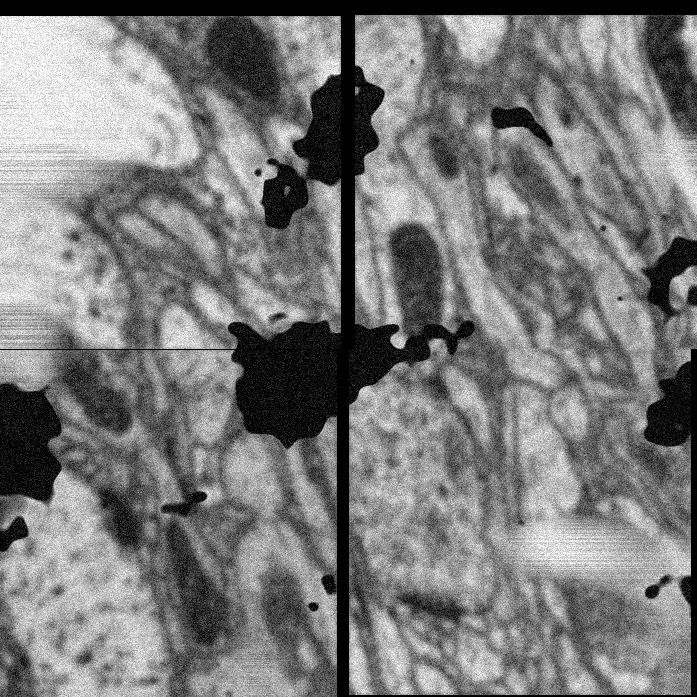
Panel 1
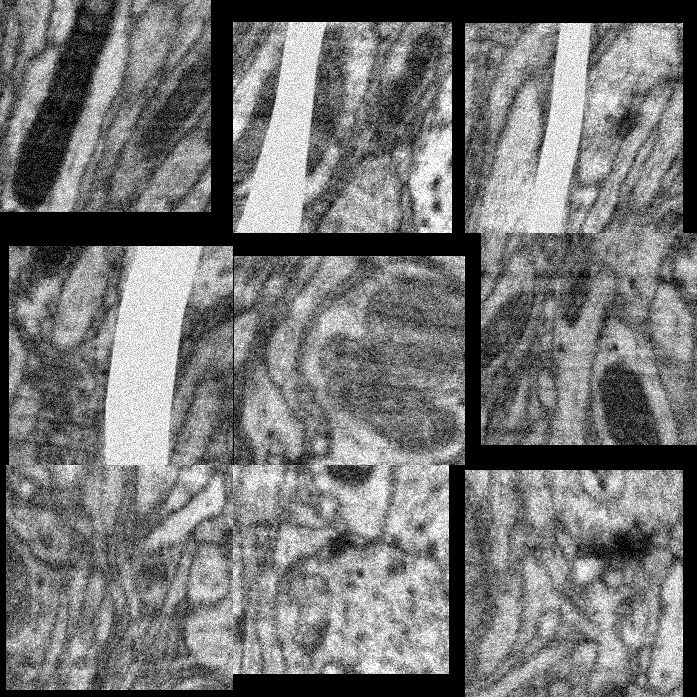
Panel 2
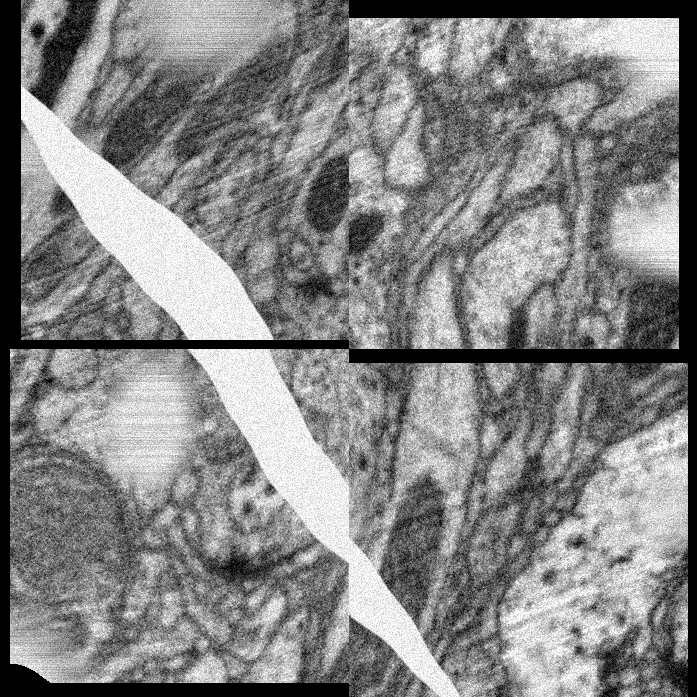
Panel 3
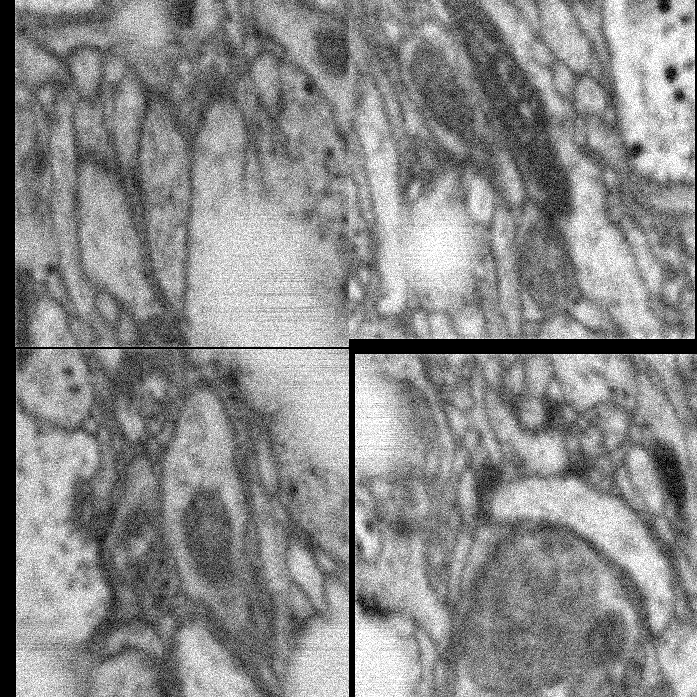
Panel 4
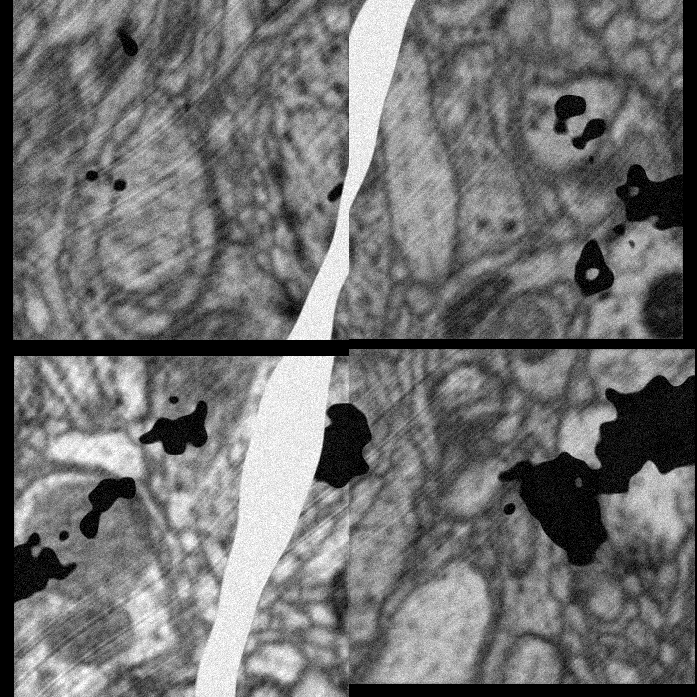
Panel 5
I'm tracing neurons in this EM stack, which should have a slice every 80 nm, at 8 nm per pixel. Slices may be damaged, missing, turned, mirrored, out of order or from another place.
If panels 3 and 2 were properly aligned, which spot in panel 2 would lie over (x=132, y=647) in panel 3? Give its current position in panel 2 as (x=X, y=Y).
(x=507, y=674)

